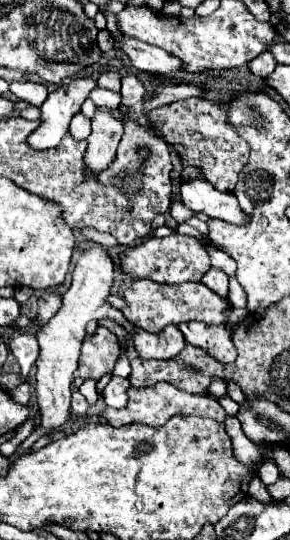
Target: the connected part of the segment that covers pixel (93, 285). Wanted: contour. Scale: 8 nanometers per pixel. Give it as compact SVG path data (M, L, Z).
M95 246L77 260L73 270L71 288L63 294L63 306L57 310L57 314L37 330L37 342L39 342L39 356L37 356L37 404L41 412L41 426L33 430L31 434L17 449L16 455L27 453L33 444L53 432L63 428L71 420L71 384L73 384L73 372L77 370L79 350L81 342L85 338L85 326L91 320L99 320L105 316L113 316L113 320L121 322L121 325L133 335L135 328L127 320L123 320L123 314L117 308L111 308L107 304L107 296L113 286L113 260L107 254L103 246Z

